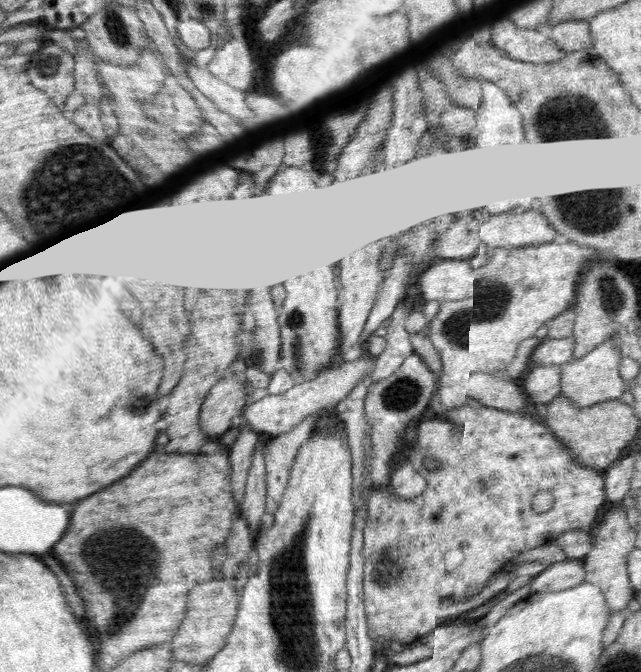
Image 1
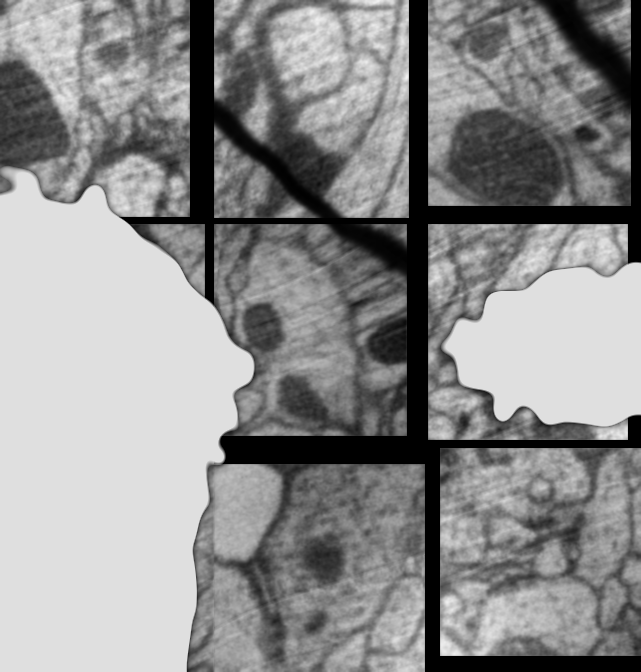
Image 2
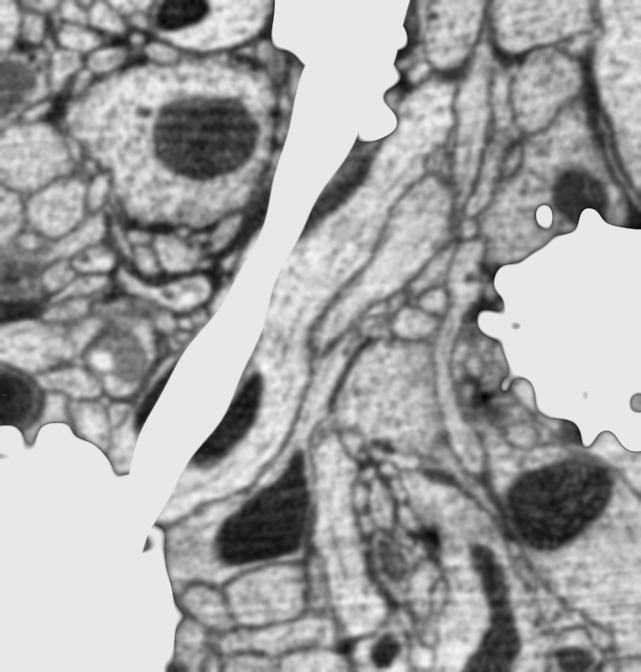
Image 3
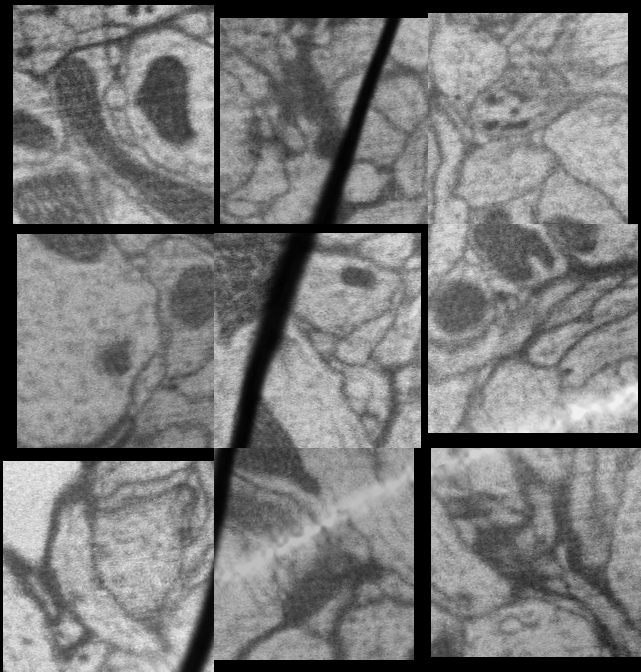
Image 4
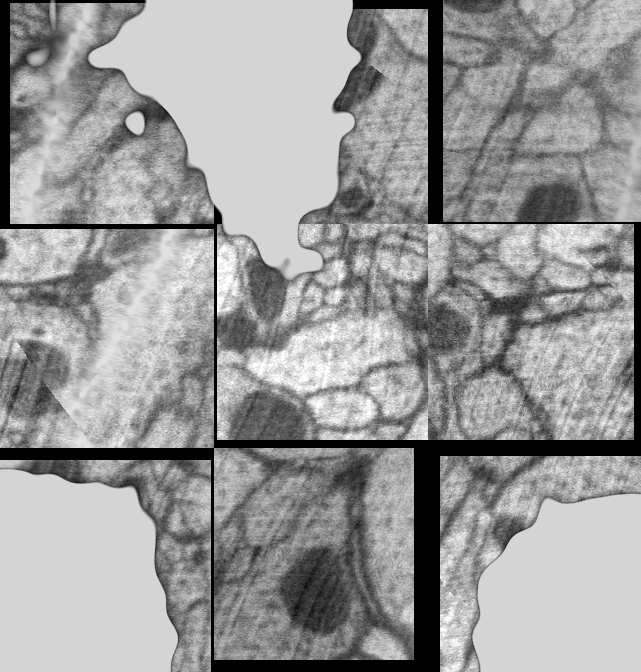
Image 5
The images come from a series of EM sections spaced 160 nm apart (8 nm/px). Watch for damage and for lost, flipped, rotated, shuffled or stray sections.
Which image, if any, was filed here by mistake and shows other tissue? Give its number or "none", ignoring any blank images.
none

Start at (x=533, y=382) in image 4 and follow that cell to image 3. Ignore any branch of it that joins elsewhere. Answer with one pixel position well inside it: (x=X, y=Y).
(x=29, y=157)

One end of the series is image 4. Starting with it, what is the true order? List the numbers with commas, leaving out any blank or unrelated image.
4, 2, 1, 5, 3

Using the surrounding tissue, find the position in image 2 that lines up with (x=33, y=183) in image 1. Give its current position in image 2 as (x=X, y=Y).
(x=467, y=153)

